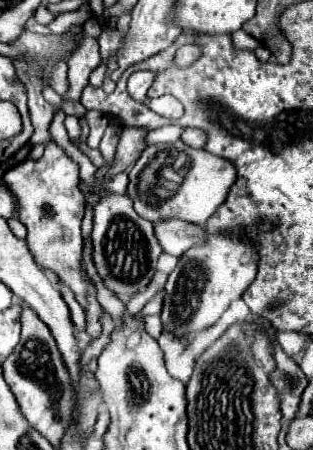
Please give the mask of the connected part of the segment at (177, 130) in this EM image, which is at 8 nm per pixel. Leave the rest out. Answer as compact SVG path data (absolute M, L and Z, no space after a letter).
M168 124L168 126L162 126L162 128L156 128L150 132L150 138L148 138L148 144L156 144L156 142L174 142L182 136L184 132L184 126L180 124Z

